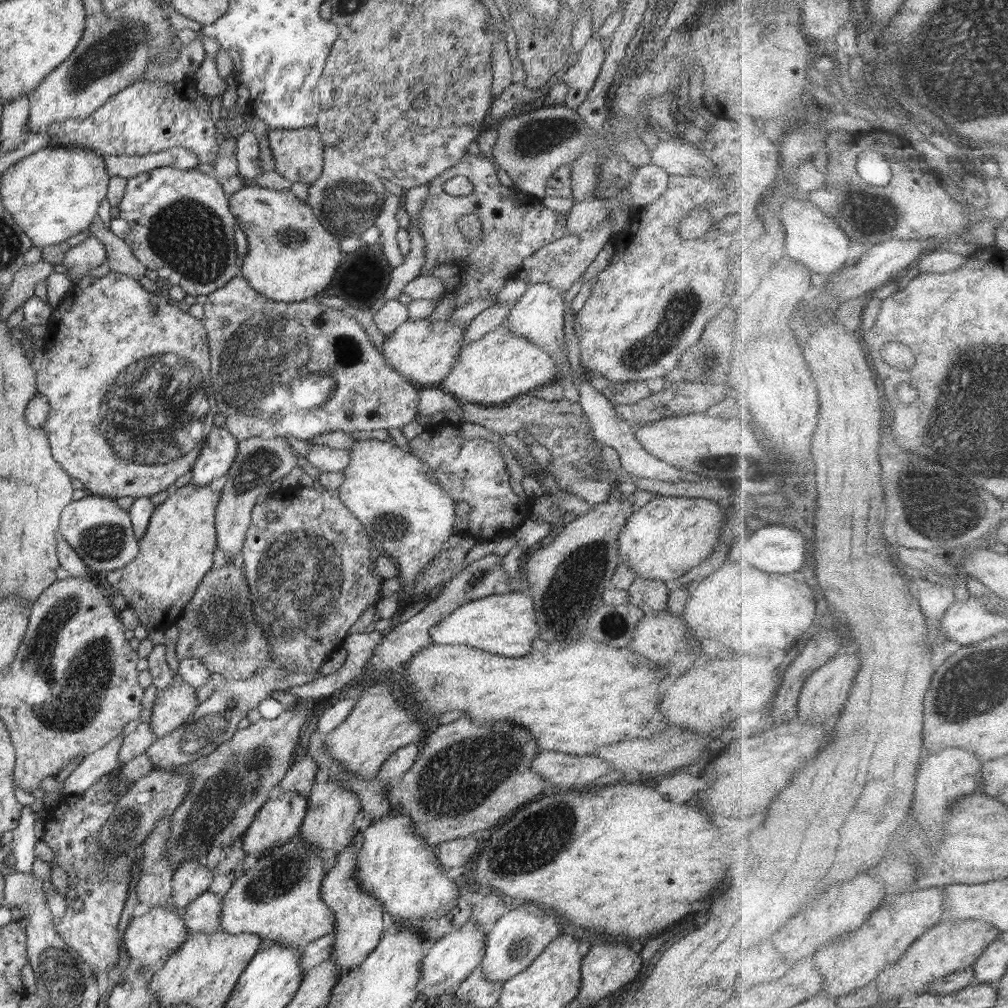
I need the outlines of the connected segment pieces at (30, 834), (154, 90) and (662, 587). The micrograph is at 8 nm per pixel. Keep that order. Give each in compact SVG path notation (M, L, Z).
M30 807L22 808L18 826L12 829L12 842L7 844L12 852L11 860L8 862L10 866L14 866L14 870L24 874L33 874L32 867L36 860L34 854L34 844L38 840L35 834L35 824L38 818L34 817Z
M136 81L124 90L118 91L114 97L98 108L90 117L83 120L67 118L65 122L53 124L47 129L47 133L58 138L60 143L76 144L80 148L92 148L100 154L107 156L146 156L156 154L169 148L189 148L198 155L200 163L214 165L217 160L219 145L216 142L216 134L219 132L212 120L210 106L212 98L206 98L206 94L198 92L194 82L192 84L170 84L166 81Z
M637 578L627 589L627 594L631 604L638 606L645 615L652 615L667 610L670 589L668 583Z

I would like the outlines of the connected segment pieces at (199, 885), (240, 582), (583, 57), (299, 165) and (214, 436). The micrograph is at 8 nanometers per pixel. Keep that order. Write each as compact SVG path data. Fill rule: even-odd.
M205 858L186 860L176 868L172 876L172 898L174 908L183 911L195 898L209 890L214 870L210 870Z
M240 557L228 558L228 562L219 568L212 566L176 623L180 629L176 642L179 661L196 658L210 669L211 674L222 674L226 681L254 676L258 666L268 664L271 645L266 632L253 617Z
M597 29L594 30L594 36L590 37L580 51L578 55L578 60L576 64L572 67L569 67L568 71L563 78L558 79L557 82L564 80L569 86L569 91L564 102L566 108L571 110L577 110L578 106L585 102L586 96L590 93L590 89L595 85L598 74L601 70L602 63L604 62L605 50L603 47L602 39L600 36L597 36Z
M316 127L299 130L268 130L270 150L276 161L276 173L295 184L296 189L303 189L312 184L323 172L323 150L325 143Z
M220 421L208 433L204 446L194 466L192 466L191 482L194 486L209 485L213 480L224 476L230 470L236 454L239 440L230 433Z

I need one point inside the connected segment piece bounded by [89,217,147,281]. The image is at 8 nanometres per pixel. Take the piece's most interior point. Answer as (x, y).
(120, 258)

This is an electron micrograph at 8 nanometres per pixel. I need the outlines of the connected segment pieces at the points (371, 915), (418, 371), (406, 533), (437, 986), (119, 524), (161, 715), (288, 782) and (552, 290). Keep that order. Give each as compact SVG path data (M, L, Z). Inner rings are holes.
M355 835L352 841L346 845L346 849L337 855L334 867L327 871L321 882L320 894L324 904L334 911L334 944L332 944L332 956L338 965L338 975L350 972L354 967L366 959L366 956L376 948L384 930L384 909L382 903L367 893L358 883L358 867L355 865L355 856L358 854Z
M422 318L418 321L406 321L400 325L383 342L383 355L387 365L404 377L413 385L425 386L442 382L450 375L454 362L458 360L458 354L462 345L465 327L461 327L452 321L428 320Z
M374 438L360 439L354 444L354 448L350 450L350 464L346 466L346 470L342 470L342 478L342 484L338 488L342 503L366 527L368 536L372 537L380 551L396 564L402 588L411 595L411 600L425 601L434 592L414 594L412 591L417 586L414 583L421 576L422 570L432 562L432 558L448 548L446 542L455 534L452 524L456 504L450 499L448 491L438 483L438 479L434 478L434 471L422 459L402 450L393 441L385 442Z
M470 918L458 930L430 944L429 950L424 954L419 975L419 981L424 984L422 989L424 998L430 996L446 998L451 991L456 989L458 982L468 978L480 965L484 948L486 948L486 936L484 929L480 929Z
M86 494L85 497L81 498L80 500L72 501L64 511L62 511L60 519L60 524L58 528L58 535L64 537L66 539L66 542L76 550L76 553L78 553L78 556L89 566L90 571L92 575L98 574L100 571L102 573L108 573L112 570L118 570L122 569L124 566L126 566L129 562L132 562L136 556L138 556L139 552L139 538L136 536L136 533L133 531L132 521L130 518L130 513L128 512L128 509L122 509L117 503L116 500L110 497L103 497L98 495L92 495L92 494Z
M176 679L172 681L172 685L168 689L160 691L156 695L150 720L155 738L162 738L165 734L178 729L196 711L196 707L199 705L196 691L197 689L190 683Z
M312 756L295 759L286 771L284 778L270 790L270 797L279 797L287 792L295 792L308 798L308 793L310 793L312 785L316 782L317 772L318 764Z
M536 283L528 285L526 292L518 299L504 325L514 333L528 339L538 347L542 347L544 352L552 355L554 361L558 363L558 378L566 379L570 375L574 375L574 371L570 368L567 356L562 354L562 343L564 343L564 310L566 304L564 302L565 295L550 283Z

